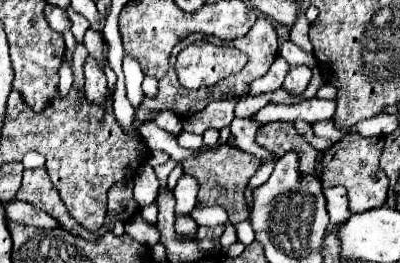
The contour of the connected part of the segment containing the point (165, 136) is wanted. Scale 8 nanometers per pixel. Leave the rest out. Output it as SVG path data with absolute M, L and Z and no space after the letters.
M155 122L151 124L142 124L138 128L138 132L144 137L145 142L149 144L151 150L163 150L171 156L171 160L175 162L183 162L187 156L193 158L191 152L185 152L179 144L177 144L177 138L173 134L169 134L166 130L159 128Z

